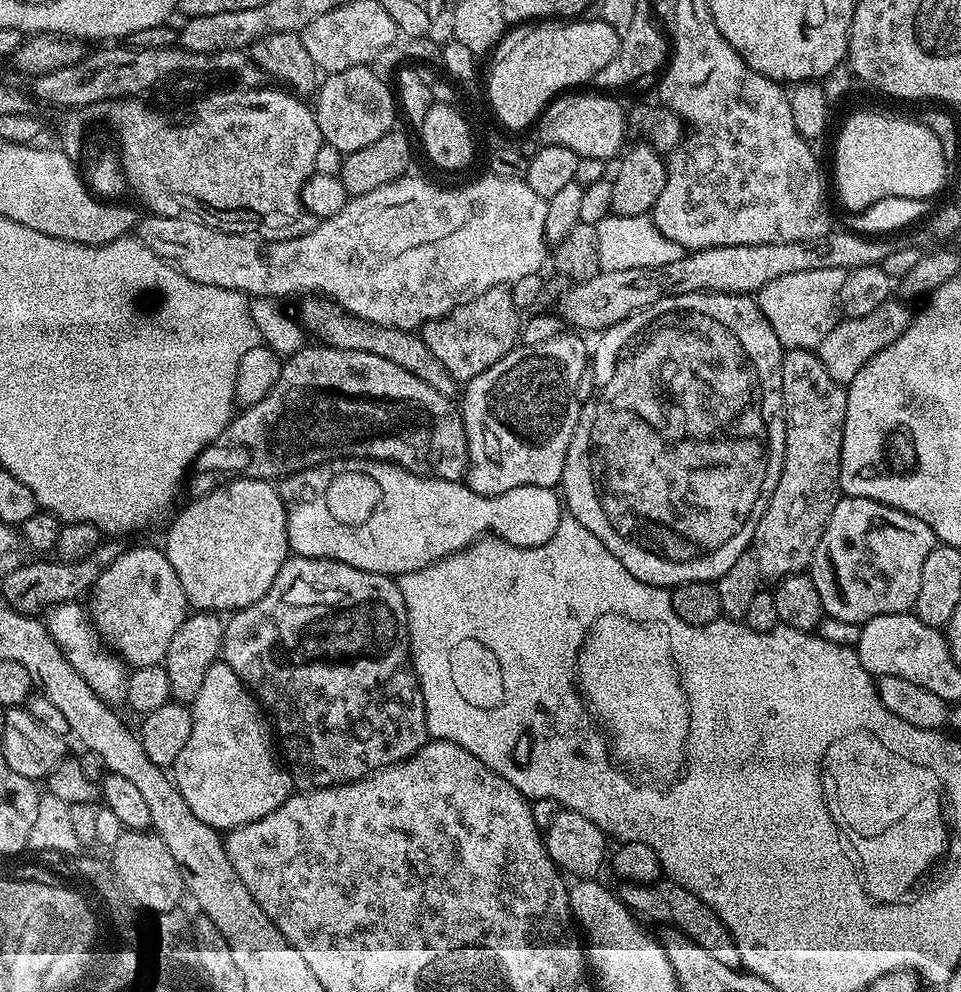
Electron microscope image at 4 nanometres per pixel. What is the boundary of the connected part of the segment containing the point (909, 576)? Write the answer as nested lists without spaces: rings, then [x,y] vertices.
[[[844,496],[834,506],[834,514],[830,514],[830,522],[820,540],[820,550],[810,569],[814,586],[818,586],[818,598],[822,598],[825,617],[833,616],[844,624],[862,626],[876,616],[909,611],[922,586],[922,565],[926,562],[926,554],[930,554],[937,544],[934,530],[926,526],[926,522],[900,508],[891,508],[888,504],[861,496]]]

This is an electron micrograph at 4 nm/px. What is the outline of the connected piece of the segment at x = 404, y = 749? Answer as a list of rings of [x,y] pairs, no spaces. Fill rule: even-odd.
[[[289,555],[278,570],[278,578],[274,578],[270,590],[266,590],[266,594],[262,594],[258,602],[245,608],[237,608],[227,617],[224,625],[222,660],[230,666],[230,670],[234,670],[234,674],[238,674],[245,688],[256,697],[263,711],[270,717],[271,727],[278,737],[278,748],[282,753],[283,763],[297,789],[332,788],[336,784],[349,784],[355,780],[362,780],[371,772],[377,772],[410,758],[430,739],[426,726],[426,706],[416,671],[412,668],[412,653],[408,647],[406,602],[400,593],[399,583],[393,577],[358,570],[337,560]]]

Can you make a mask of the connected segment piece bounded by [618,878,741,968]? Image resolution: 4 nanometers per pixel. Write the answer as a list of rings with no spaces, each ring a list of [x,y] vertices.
[[[661,878],[654,884],[624,882],[619,886],[621,887],[618,888],[620,901],[628,907],[629,912],[639,914],[645,921],[661,920],[662,923],[668,924],[664,926],[671,926],[675,931],[683,932],[694,942],[698,942],[698,946],[702,946],[702,950],[710,950],[710,954],[714,954],[714,958],[718,958],[718,962],[723,962],[725,966],[731,968],[741,967],[736,941],[729,934],[722,918],[718,918],[718,914],[714,914],[714,910],[710,906],[706,906],[706,902],[702,902],[702,898],[690,894],[690,890],[686,890],[686,886],[675,884],[673,880],[667,878]]]

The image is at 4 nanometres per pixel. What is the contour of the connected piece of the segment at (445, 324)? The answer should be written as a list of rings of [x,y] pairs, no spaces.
[[[499,284],[458,306],[440,320],[426,322],[418,335],[424,340],[430,354],[446,366],[446,370],[458,382],[472,380],[482,370],[494,366],[512,348],[517,347],[520,338],[521,313],[512,301],[512,290],[507,284]]]

